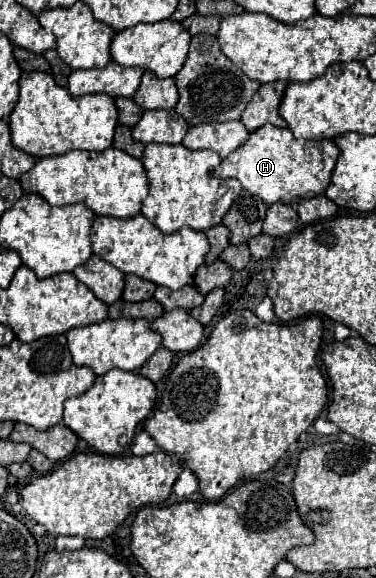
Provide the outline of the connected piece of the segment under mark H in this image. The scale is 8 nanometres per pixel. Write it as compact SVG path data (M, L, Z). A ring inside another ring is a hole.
M263 125L251 133L249 141L243 143L235 153L221 161L215 169L215 177L219 179L239 179L243 189L261 197L267 205L273 203L297 203L301 199L311 199L323 195L331 173L339 159L339 147L333 139L319 137L317 139L297 139L289 129L281 129L275 125Z

